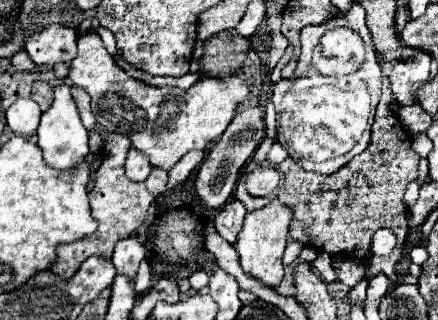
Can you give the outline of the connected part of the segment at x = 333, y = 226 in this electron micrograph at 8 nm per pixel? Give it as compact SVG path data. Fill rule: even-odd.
M384 84L368 148L356 158L352 158L338 172L328 176L306 172L292 158L286 158L278 166L280 172L278 198L294 210L290 238L302 242L304 246L312 246L320 252L328 252L330 256L346 254L350 258L366 260L370 254L374 232L380 228L388 228L398 238L396 248L390 256L372 258L366 268L364 280L370 282L378 274L386 274L390 284L394 284L398 278L394 266L402 258L402 246L408 232L408 208L404 204L404 190L412 180L416 180L420 160L420 156L410 148L412 138L402 128L402 122L392 110L392 104L394 104L392 90L388 84Z

